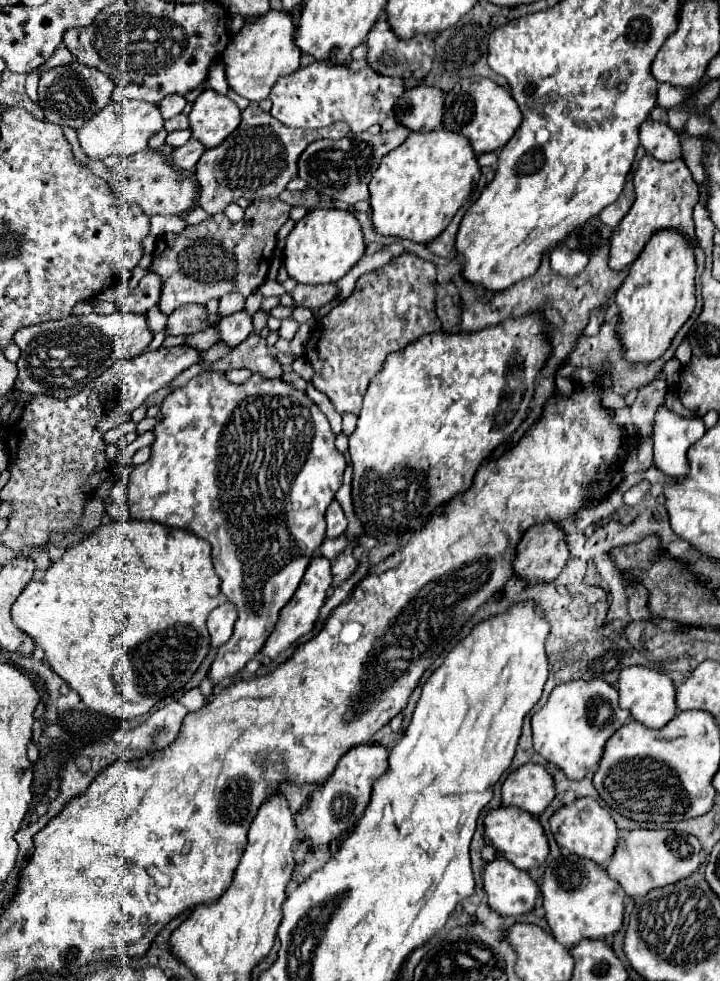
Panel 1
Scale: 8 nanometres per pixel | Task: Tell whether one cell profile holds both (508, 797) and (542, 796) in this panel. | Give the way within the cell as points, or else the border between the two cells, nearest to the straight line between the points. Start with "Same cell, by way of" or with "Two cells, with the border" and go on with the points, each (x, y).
Same cell, by way of (512, 787), (530, 791), (541, 796)

